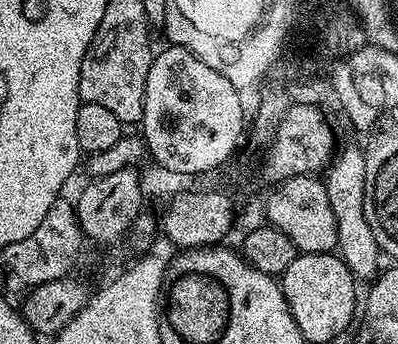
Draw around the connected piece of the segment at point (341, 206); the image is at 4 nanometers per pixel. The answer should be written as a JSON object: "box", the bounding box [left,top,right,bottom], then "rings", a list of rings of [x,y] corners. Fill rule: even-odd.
{"box":[323,144,382,282],"rings":[[[348,144],[333,155],[331,164],[323,173],[326,194],[330,198],[330,207],[334,209],[334,222],[338,222],[338,255],[344,259],[352,275],[360,282],[371,282],[382,271],[382,253],[374,238],[374,230],[370,230],[370,222],[366,222],[364,199],[366,198],[366,158],[361,145]]]}

